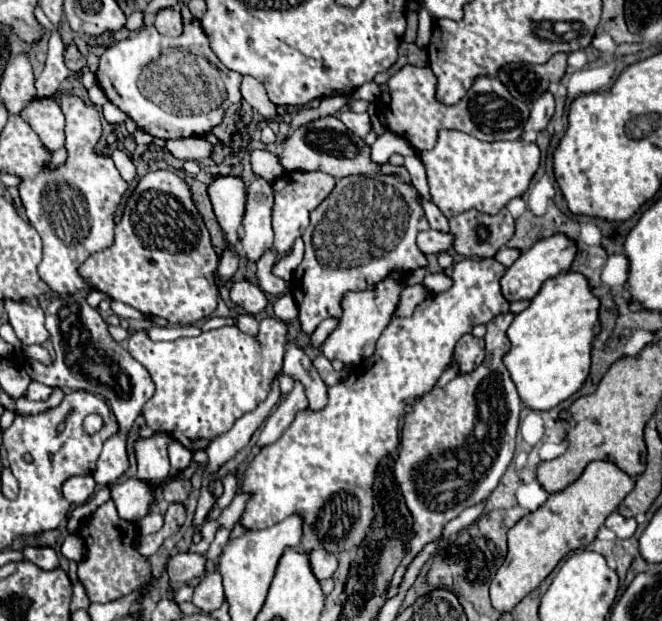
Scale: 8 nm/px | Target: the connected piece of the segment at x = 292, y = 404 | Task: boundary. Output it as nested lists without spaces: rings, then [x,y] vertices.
[[[300,382],[294,384],[294,390],[280,402],[280,406],[276,408],[274,414],[268,416],[266,424],[264,424],[264,430],[258,438],[258,446],[268,446],[272,442],[276,442],[282,432],[292,424],[294,416],[304,410],[308,404],[306,404],[306,394],[304,394],[304,386]]]

